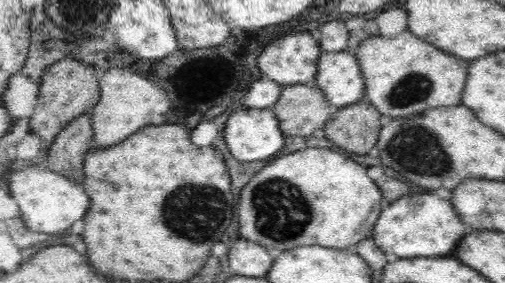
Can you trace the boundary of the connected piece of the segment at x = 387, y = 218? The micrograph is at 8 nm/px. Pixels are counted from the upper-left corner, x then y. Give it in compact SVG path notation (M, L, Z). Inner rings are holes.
M411 194L401 196L391 206L381 210L379 220L372 230L375 244L383 252L395 256L445 256L451 254L465 236L465 224L455 214L452 202L437 194Z

